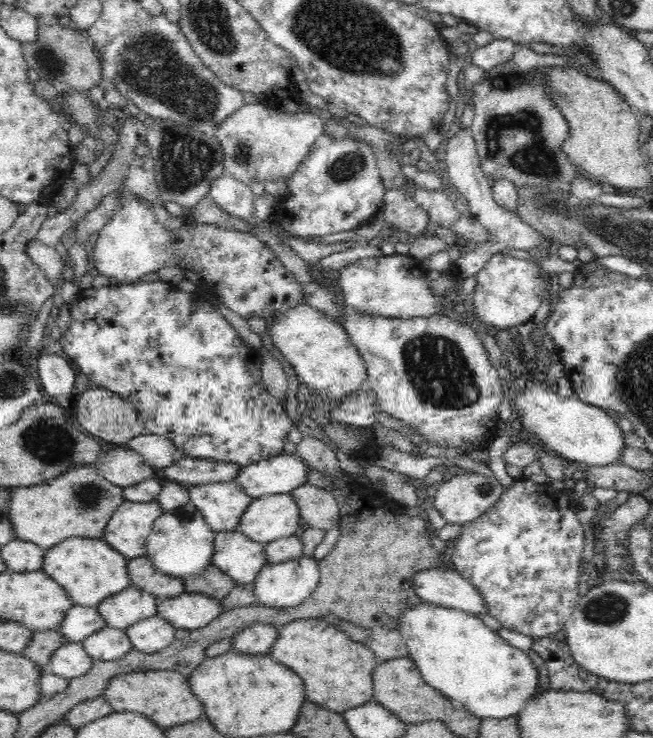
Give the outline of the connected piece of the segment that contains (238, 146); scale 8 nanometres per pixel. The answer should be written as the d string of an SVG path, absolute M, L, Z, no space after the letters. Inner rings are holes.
M267 102L244 103L224 116L215 135L225 152L226 172L234 179L249 184L256 178L262 183L270 178L290 176L302 158L310 152L314 140L325 132L326 116L309 112L288 112L278 104L267 107Z

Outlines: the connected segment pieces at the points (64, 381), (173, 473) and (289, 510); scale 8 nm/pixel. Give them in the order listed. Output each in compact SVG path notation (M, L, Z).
M52 352L38 359L39 377L48 400L68 394L74 388L76 372L69 363L70 360Z
M180 456L176 463L166 468L164 476L171 482L180 484L206 484L207 481L235 480L242 465L236 462L219 462Z
M291 492L256 497L239 524L246 536L266 545L299 533L302 527L299 504Z

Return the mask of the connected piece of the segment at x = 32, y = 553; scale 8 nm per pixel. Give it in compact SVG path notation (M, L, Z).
M18 538L1 545L1 553L10 571L34 572L44 566L48 548Z

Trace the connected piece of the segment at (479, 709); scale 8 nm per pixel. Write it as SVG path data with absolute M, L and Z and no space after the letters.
M427 602L406 611L400 624L400 633L408 645L409 656L421 670L424 680L457 706L481 719L503 719L520 715L536 696L536 688L540 684L540 672L528 653L511 646L497 632L486 626L480 617Z

